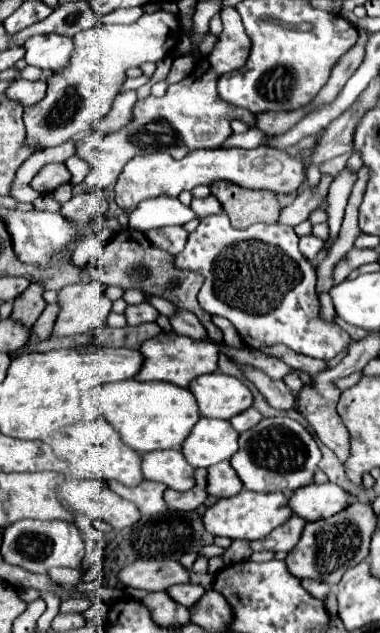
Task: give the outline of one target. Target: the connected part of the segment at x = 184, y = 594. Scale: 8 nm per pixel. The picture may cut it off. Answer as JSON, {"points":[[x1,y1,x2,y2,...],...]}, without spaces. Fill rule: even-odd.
{"points":[[176,584,176,586,170,586,168,588,170,596,174,596,174,600,178,600,178,604,186,606,186,608,192,608,196,602,198,602,198,596,202,596,204,588,200,584]]}

